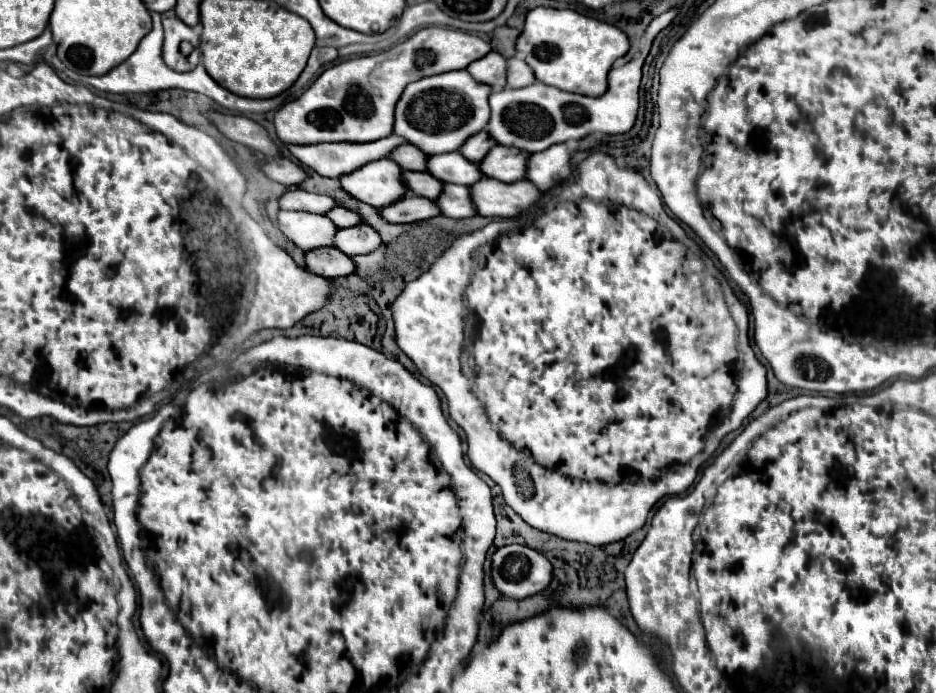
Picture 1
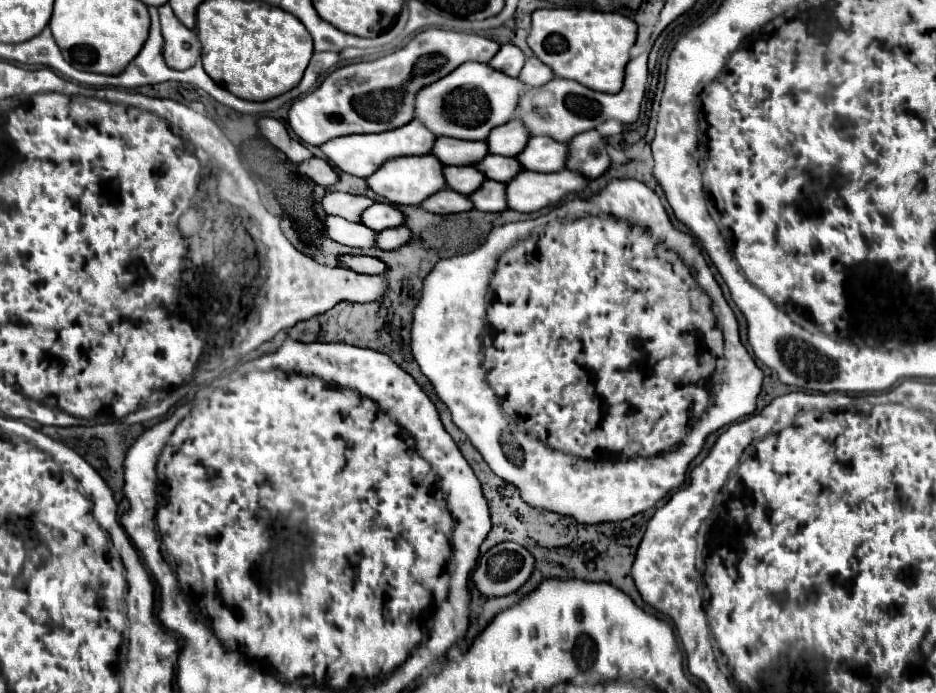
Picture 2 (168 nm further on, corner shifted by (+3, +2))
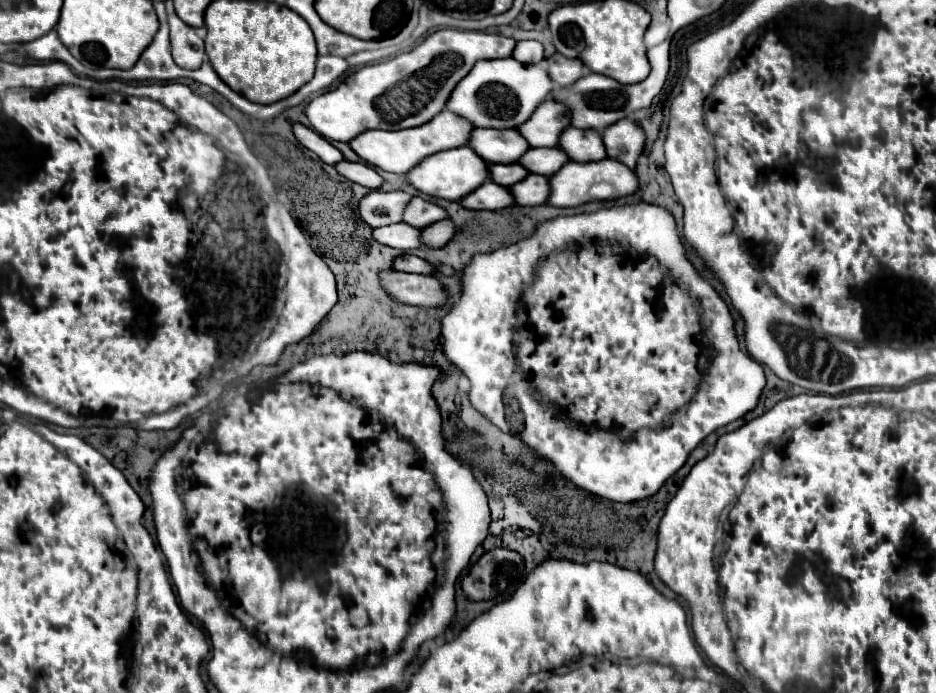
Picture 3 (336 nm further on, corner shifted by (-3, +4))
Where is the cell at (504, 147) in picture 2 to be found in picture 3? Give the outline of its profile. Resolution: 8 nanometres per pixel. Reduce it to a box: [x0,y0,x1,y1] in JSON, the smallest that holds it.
[518,98,568,148]

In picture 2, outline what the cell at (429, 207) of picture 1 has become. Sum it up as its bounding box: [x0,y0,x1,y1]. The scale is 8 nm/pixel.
[420,188,472,214]

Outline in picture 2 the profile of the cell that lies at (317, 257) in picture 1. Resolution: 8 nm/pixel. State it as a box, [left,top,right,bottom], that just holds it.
[338,254,386,274]

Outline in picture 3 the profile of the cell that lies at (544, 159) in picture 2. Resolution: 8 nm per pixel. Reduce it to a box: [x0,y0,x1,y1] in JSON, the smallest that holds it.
[558,126,606,162]

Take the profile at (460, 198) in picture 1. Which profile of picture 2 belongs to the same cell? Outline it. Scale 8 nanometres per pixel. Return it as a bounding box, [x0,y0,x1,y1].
[470,180,506,212]

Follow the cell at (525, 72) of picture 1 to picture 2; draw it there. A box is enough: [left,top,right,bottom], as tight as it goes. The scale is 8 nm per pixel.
[518,56,554,86]

